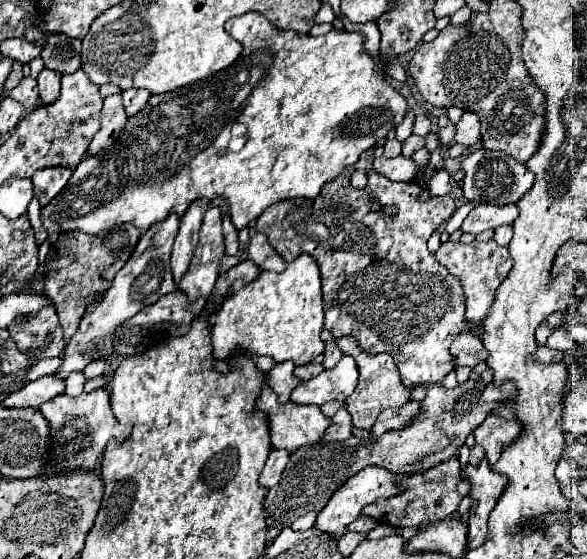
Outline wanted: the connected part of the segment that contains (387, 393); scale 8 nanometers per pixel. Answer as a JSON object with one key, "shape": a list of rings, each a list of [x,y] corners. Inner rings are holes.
{"shape":[[[351,336],[337,340],[337,346],[339,346],[339,350],[341,350],[343,354],[353,356],[355,362],[357,362],[357,368],[359,368],[359,384],[357,384],[355,392],[345,400],[345,408],[349,410],[355,428],[369,430],[369,428],[373,426],[373,422],[377,420],[377,416],[379,416],[381,410],[385,410],[385,408],[395,408],[395,406],[403,406],[403,404],[409,402],[409,398],[411,398],[411,388],[401,382],[399,372],[397,372],[397,366],[395,366],[395,362],[393,362],[391,354],[371,356],[371,354],[363,352]]]}

